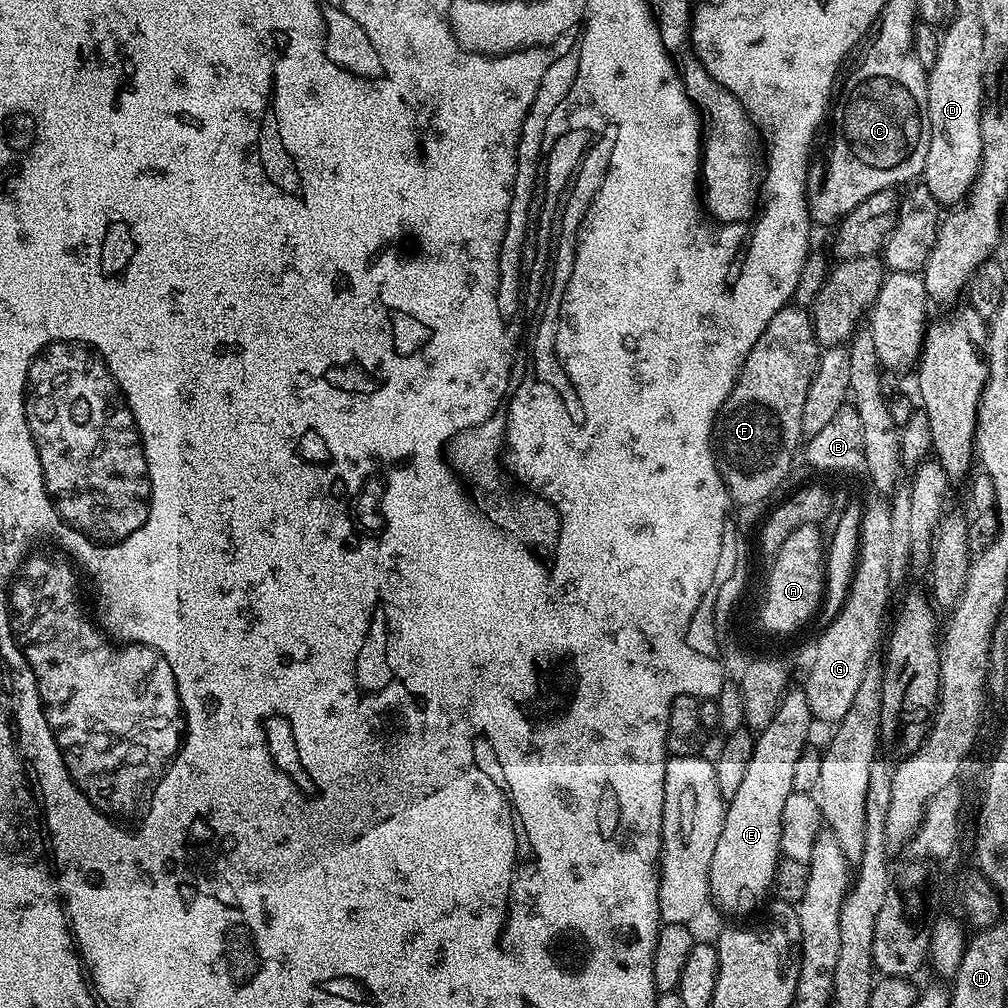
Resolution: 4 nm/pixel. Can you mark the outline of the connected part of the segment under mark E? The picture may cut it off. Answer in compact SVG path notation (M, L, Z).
M803 687L794 688L785 691L781 696L779 704L776 705L776 712L772 715L770 726L763 728L755 737L754 754L750 758L750 766L746 769L742 783L738 785L738 794L734 794L734 798L727 801L724 809L722 834L718 838L718 846L714 849L714 859L710 862L708 895L711 903L717 904L728 916L744 916L769 899L776 867L782 858L780 851L782 808L786 798L793 792L794 766L798 762L798 754L802 754L802 750L809 747L808 731L814 727Z

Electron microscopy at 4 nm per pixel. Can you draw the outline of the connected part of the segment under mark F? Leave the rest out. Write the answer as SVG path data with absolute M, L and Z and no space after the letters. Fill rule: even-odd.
M800 306L778 310L778 314L770 318L770 326L762 330L762 338L754 342L736 385L730 390L726 402L718 410L716 421L712 423L712 438L715 451L719 453L720 474L728 487L729 497L735 503L737 500L740 504L760 504L767 496L774 495L776 487L787 478L792 468L792 455L802 448L802 406L806 406L806 394L810 390L821 351L812 329L811 315Z

